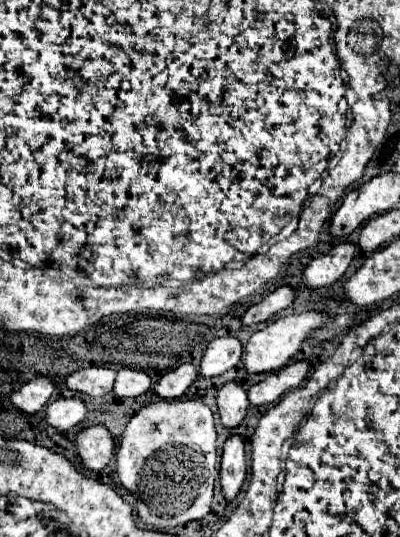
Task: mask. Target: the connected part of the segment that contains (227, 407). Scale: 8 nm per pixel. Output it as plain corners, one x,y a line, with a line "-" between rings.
227,383
219,389
217,393
217,411
221,417
221,425
227,429
235,429
245,413
247,413
249,401
247,401
247,393
243,391
243,387
239,383

